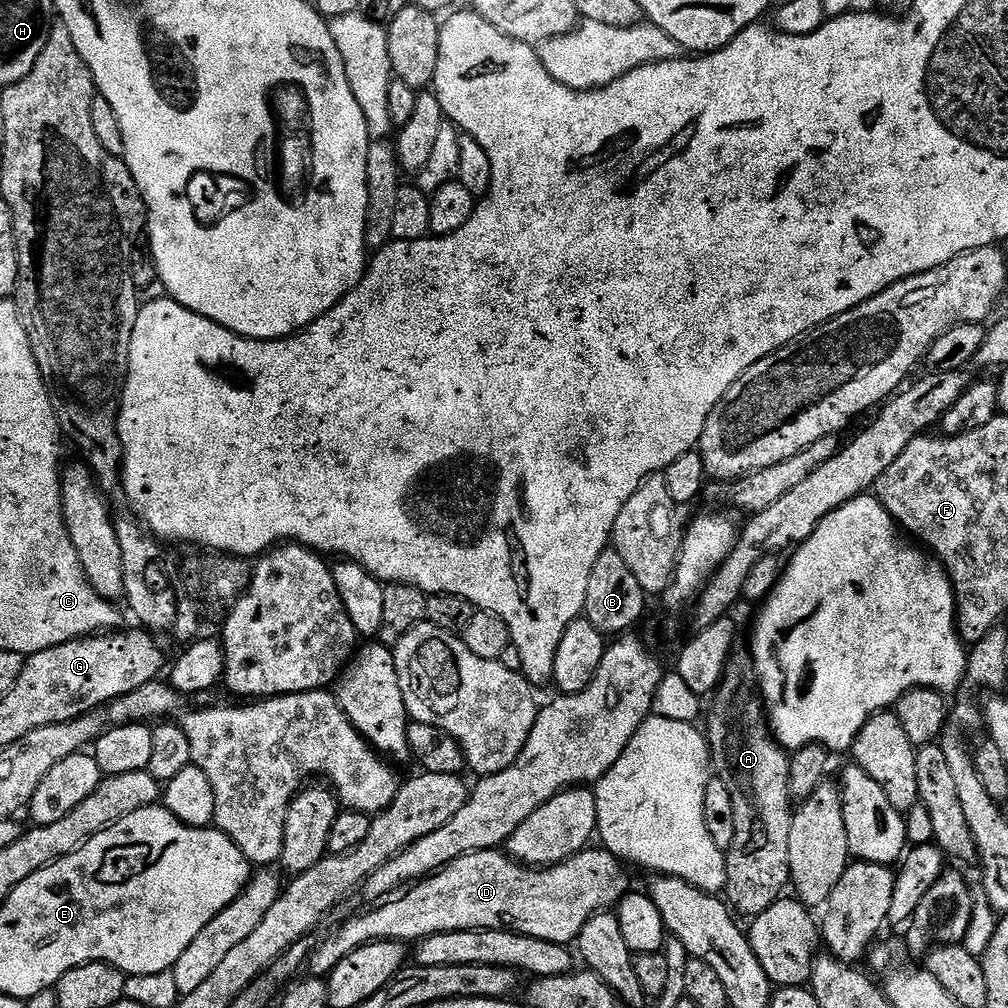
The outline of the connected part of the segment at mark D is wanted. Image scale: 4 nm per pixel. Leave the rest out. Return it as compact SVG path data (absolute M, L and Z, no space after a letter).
M589 846L569 860L551 866L522 864L504 850L471 852L413 883L403 894L373 907L373 912L350 917L317 948L315 945L310 972L327 977L346 954L375 940L419 942L426 936L454 930L504 928L568 946L579 937L591 916L615 909L629 894L627 870L620 857L602 846Z

